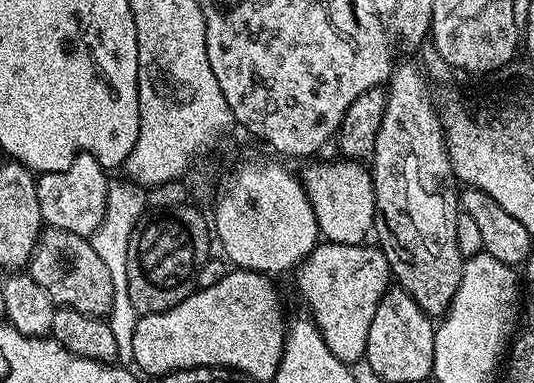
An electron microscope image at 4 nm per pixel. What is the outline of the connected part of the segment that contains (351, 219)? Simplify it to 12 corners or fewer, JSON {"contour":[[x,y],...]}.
{"contour":[[312,163],[302,174],[327,242],[354,245],[376,221],[371,170]]}

